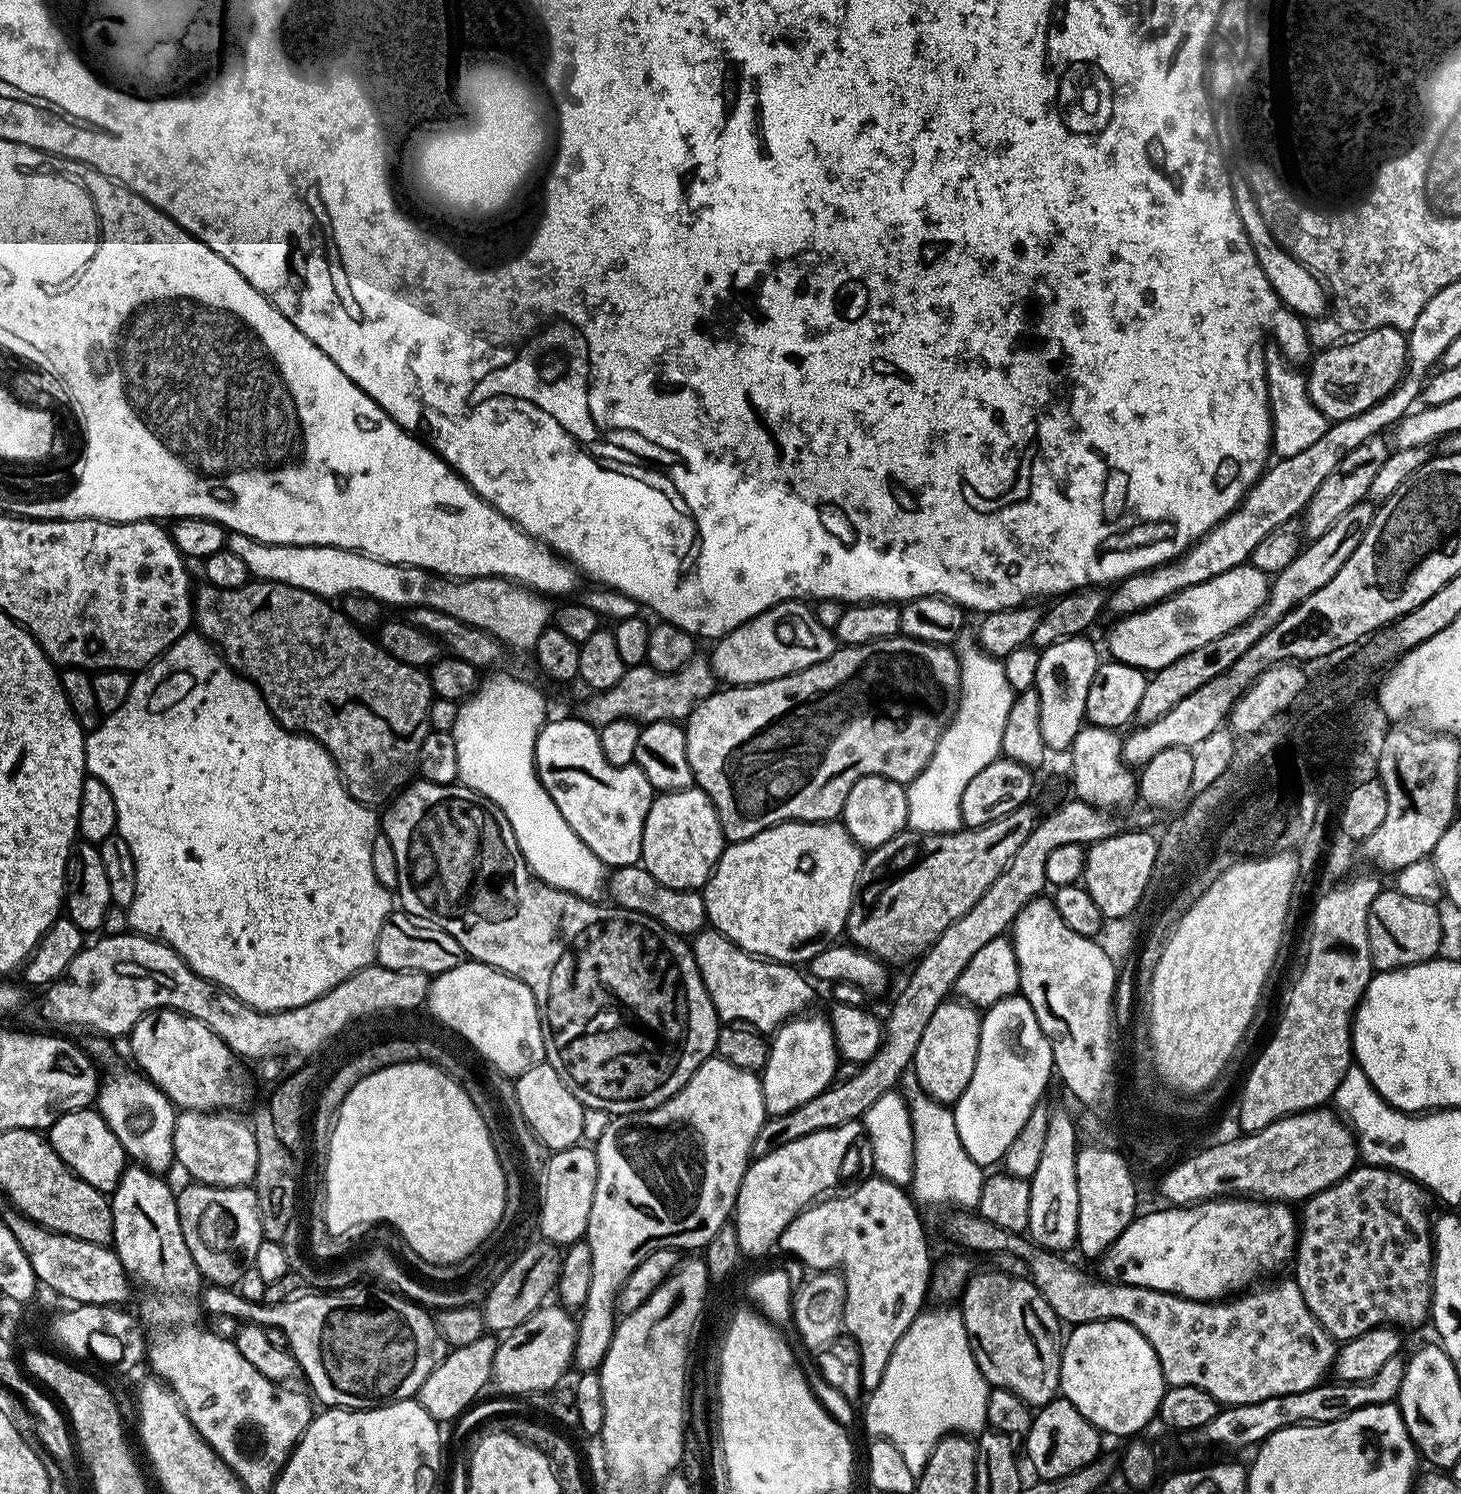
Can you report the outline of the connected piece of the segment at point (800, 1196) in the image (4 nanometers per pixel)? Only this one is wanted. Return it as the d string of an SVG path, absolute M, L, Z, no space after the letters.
M860 1122L834 1126L830 1130L818 1130L814 1134L806 1134L806 1138L786 1142L786 1146L778 1146L778 1150L770 1150L770 1154L755 1157L742 1178L734 1209L734 1223L741 1253L745 1257L764 1256L772 1247L775 1249L786 1226L790 1226L790 1222L794 1222L794 1218L805 1208L819 1201L827 1193L824 1192L827 1188L834 1187L843 1178L844 1172L858 1171L860 1163L865 1166L872 1163L872 1150L866 1146L866 1133Z

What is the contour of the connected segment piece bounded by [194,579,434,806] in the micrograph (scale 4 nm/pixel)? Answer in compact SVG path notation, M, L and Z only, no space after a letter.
M257 579L238 586L238 590L222 590L209 583L205 583L203 587L197 587L194 592L194 624L200 635L208 639L218 649L233 672L239 676L245 676L264 695L264 701L268 709L271 710L272 717L281 726L290 732L311 736L323 748L327 748L328 753L332 755L332 761L336 764L336 769L340 771L340 779L343 780L348 788L348 793L353 798L369 806L387 805L413 779L416 772L418 750L422 750L422 738L426 738L426 734L430 730L428 715L434 693L429 673L422 668L406 666L406 662L398 662L398 658L394 658L387 650L381 648L375 639L367 640L364 637L367 635L349 622L337 605L336 608L332 605L335 603L329 602L325 597L316 596L313 592L307 592L282 582Z

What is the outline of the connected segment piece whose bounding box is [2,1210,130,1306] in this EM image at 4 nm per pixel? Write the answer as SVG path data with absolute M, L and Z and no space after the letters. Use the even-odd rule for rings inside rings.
M15 1210L5 1211L2 1217L30 1260L36 1279L43 1287L45 1284L46 1287L53 1288L58 1295L72 1300L68 1302L73 1305L120 1306L125 1303L123 1300L128 1296L130 1277L111 1247L79 1240L61 1232L52 1232L49 1228L43 1228L41 1224L27 1220Z

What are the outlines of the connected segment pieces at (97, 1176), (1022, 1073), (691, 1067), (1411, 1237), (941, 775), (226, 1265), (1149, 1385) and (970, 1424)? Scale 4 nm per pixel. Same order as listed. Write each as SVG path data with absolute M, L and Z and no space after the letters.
M86 1107L62 1114L62 1118L55 1120L51 1128L47 1129L46 1139L60 1155L62 1162L66 1162L68 1169L99 1192L111 1194L118 1186L126 1167L124 1147L118 1138L114 1138L114 1130L110 1130L99 1111Z
M1017 994L991 1004L980 1017L978 1062L970 1086L954 1105L958 1138L962 1138L966 1154L981 1166L999 1165L1010 1142L1018 1138L1018 1130L1026 1126L1026 1118L1043 1101L1040 1099L1053 1076L1052 1047L1030 1010L1030 1002Z
M421 780L413 781L395 797L392 803L387 805L386 811L388 813L382 816L382 832L388 837L390 846L394 846L394 854L398 857L399 907L407 915L421 922L446 930L446 934L450 934L464 948L465 957L482 962L491 968L497 968L499 972L520 980L532 991L540 1011L546 1062L554 1066L554 1070L558 1070L562 1082L566 1082L574 1098L581 1100L585 1108L606 1110L617 1116L627 1112L657 1108L659 1104L678 1094L678 1090L682 1090L682 1086L690 1082L694 1070L698 1070L702 1062L706 1062L714 1055L722 1021L716 1014L716 1008L702 982L695 956L685 937L666 930L666 926L662 926L654 918L643 916L634 910L618 908L608 902L600 904L604 902L583 900L581 896L540 883L524 861L513 827L510 826L509 820L502 814L500 808L484 796L477 794L473 788L466 788L459 782L436 784Z
M1357 1166L1337 1184L1303 1205L1302 1227L1294 1253L1294 1278L1314 1316L1337 1341L1353 1340L1358 1334L1381 1326L1412 1328L1429 1319L1434 1224L1430 1216L1428 1220L1428 1198L1424 1185L1403 1172L1387 1167Z
M965 630L950 646L956 653L960 667L960 700L956 704L956 713L946 726L930 762L907 785L908 822L907 827L919 834L947 834L959 832L962 818L962 793L978 770L986 770L990 762L1001 755L1002 730L1006 727L1006 718L1010 715L1010 706L1014 691L1006 678L1004 661L991 656L977 640L977 633Z
M188 1182L176 1195L176 1209L178 1210L179 1225L182 1226L182 1236L187 1249L198 1266L201 1277L215 1287L235 1287L239 1285L243 1272L251 1267L254 1255L258 1254L258 1247L263 1240L261 1220L259 1218L258 1197L253 1187L230 1187L221 1189L211 1184Z
M1121 1320L1078 1324L1062 1344L1060 1392L1101 1433L1132 1438L1157 1419L1166 1391L1164 1372L1150 1342Z
M956 1306L930 1308L921 1310L914 1318L914 1322L910 1322L902 1338L898 1338L898 1346L894 1346L890 1362L886 1362L882 1382L878 1382L873 1392L867 1393L868 1405L864 1408L864 1416L862 1412L862 1424L864 1420L869 1437L892 1443L902 1454L910 1474L916 1478L922 1474L928 1456L940 1439L953 1434L979 1434L985 1430L988 1423L986 1402L990 1385L981 1374L972 1353L963 1312Z

